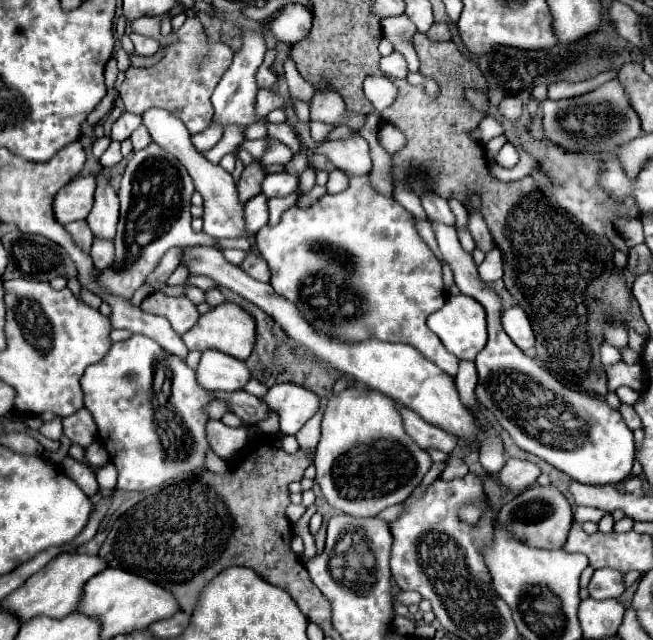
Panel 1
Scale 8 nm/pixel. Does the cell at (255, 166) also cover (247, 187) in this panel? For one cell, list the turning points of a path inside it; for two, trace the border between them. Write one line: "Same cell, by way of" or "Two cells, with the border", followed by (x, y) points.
Same cell, by way of (248, 188)

